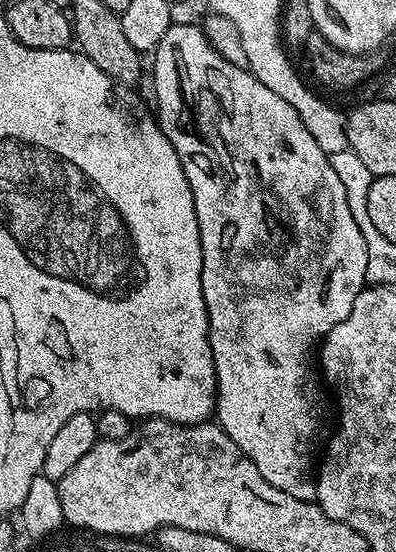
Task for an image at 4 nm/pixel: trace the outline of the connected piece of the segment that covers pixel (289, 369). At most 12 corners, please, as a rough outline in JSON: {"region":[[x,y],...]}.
{"region":[[172,22],[157,122],[203,250],[214,414],[316,498],[313,349],[368,250],[284,98]]}

